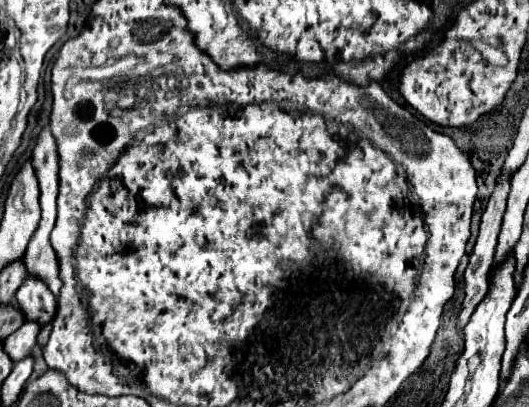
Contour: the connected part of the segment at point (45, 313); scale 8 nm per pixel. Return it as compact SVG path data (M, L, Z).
M28 276L18 288L16 306L24 314L24 320L38 322L40 326L50 324L56 314L54 294L42 284L42 280L34 280L32 276Z

